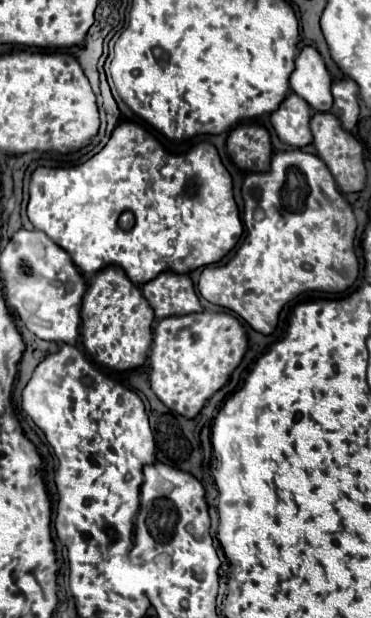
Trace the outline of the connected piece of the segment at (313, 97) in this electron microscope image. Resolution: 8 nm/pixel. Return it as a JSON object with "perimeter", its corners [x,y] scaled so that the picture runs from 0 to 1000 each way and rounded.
{"perimeter":[[[817,76],[801,89],[795,115],[784,118],[784,144],[822,160],[844,180],[892,176],[892,121],[849,76]]]}

